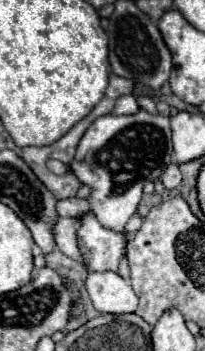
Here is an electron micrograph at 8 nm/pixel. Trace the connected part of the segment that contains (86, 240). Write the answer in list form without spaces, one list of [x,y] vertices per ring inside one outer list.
[[[84,214],[82,226],[78,230],[78,246],[86,258],[88,270],[118,270],[120,258],[126,254],[124,234],[114,234],[106,230],[94,214]]]

